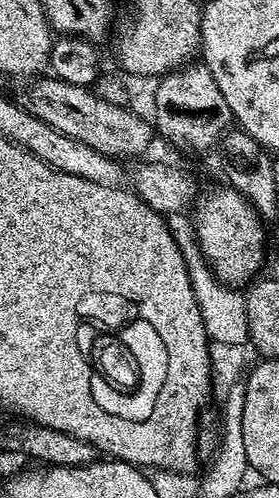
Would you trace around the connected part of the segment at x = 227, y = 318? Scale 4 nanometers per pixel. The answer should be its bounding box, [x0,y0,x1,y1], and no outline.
[167,213,249,344]

